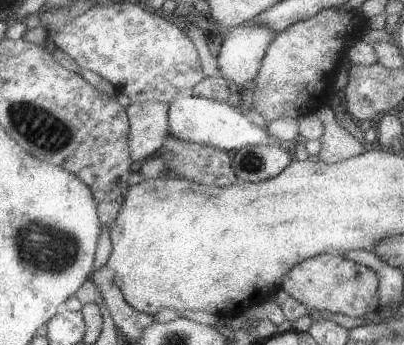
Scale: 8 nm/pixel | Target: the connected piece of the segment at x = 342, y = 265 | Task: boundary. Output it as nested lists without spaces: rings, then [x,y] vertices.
[[[342,252],[318,255],[297,264],[283,280],[282,288],[310,310],[342,312],[354,318],[381,310],[381,278],[374,268],[344,259]]]

